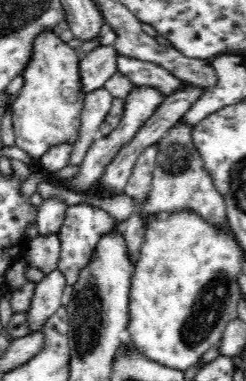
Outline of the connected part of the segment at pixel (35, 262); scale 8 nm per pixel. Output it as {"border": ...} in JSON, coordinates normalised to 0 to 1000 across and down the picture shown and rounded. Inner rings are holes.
{"border":[[[236,614],[183,619],[179,625],[154,617],[142,627],[114,633],[110,640],[114,654],[93,685],[118,701],[163,706],[183,724],[236,706],[244,680]]]}

